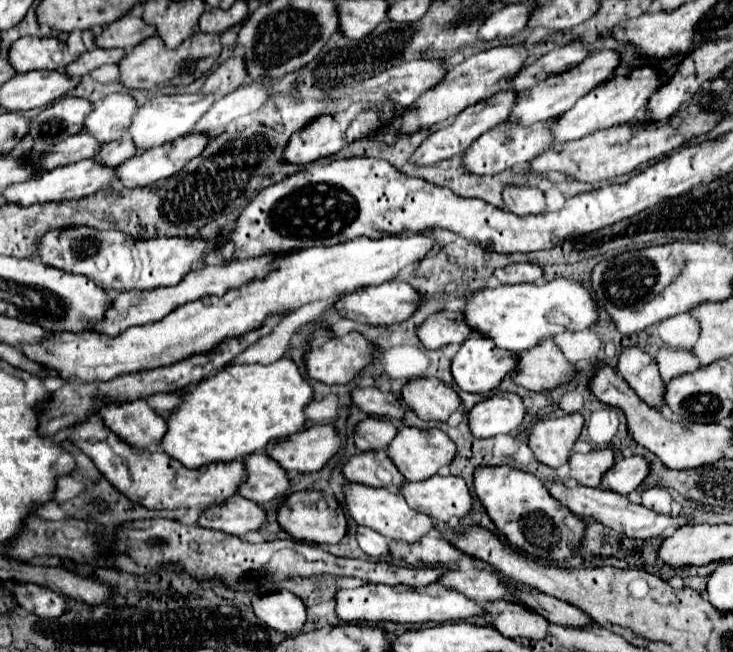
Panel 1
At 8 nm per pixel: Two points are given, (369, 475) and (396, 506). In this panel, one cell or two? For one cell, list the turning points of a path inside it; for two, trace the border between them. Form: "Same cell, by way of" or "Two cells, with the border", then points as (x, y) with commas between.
Two cells, with the border (347, 480), (354, 483), (363, 483), (364, 485), (370, 487), (385, 487), (398, 489)

